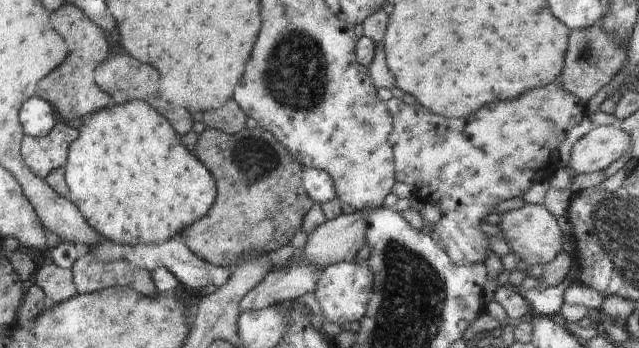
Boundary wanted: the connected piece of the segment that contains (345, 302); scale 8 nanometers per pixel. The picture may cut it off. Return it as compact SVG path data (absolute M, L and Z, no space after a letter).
M345 261L326 266L314 292L323 310L322 318L340 326L345 322L360 321L367 312L373 282L374 274L367 261Z

